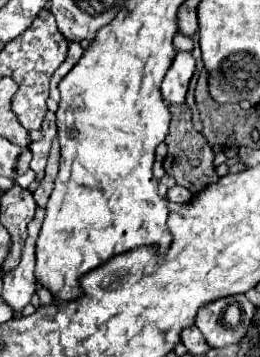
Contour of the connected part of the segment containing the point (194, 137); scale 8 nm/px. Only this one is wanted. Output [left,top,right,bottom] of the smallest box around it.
[164,103,218,195]

